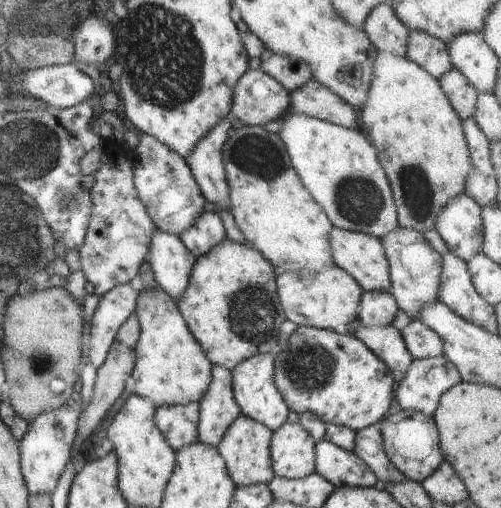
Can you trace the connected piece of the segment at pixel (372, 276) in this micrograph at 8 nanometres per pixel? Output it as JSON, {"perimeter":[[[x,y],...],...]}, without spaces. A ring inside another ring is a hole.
{"perimeter":[[[333,226],[332,232],[330,232],[330,248],[332,248],[334,264],[350,274],[361,286],[363,292],[391,294],[392,282],[388,258],[386,258],[386,250],[384,250],[380,239],[366,233],[348,232],[348,230]]]}

